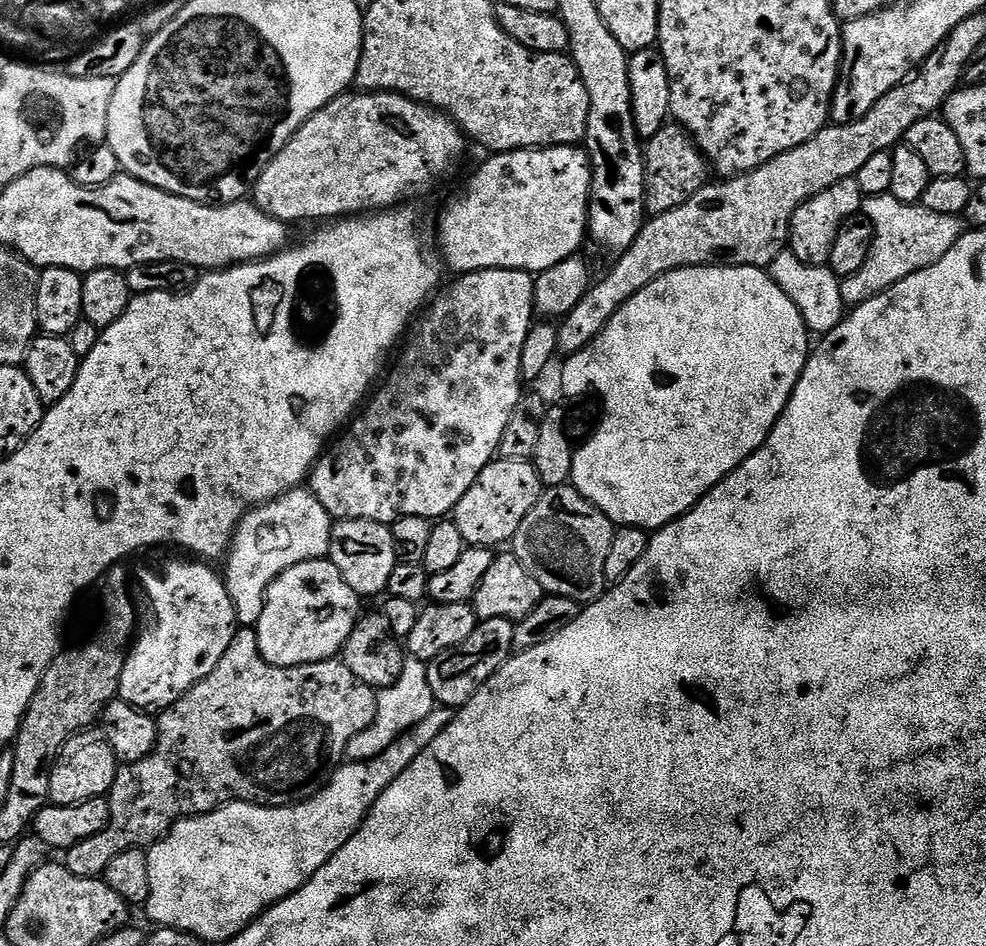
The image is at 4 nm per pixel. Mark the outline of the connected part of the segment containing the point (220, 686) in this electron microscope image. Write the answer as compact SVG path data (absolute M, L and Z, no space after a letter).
M244 626L237 631L236 637L230 642L226 654L222 654L222 662L214 666L214 670L202 682L187 692L178 702L174 702L170 707L163 709L156 720L156 748L146 758L142 758L133 764L125 764L117 767L116 777L112 783L106 797L110 808L108 824L94 838L86 838L86 842L78 842L78 846L67 849L63 853L62 863L65 868L70 870L78 878L90 878L91 880L103 877L106 866L110 858L122 854L131 848L149 849L153 844L158 843L179 820L187 820L190 816L205 816L207 812L213 812L215 808L222 808L226 804L233 802L243 802L245 804L263 804L270 808L283 808L290 804L298 804L302 800L309 800L310 797L319 792L327 784L333 772L340 767L346 757L346 746L354 734L362 734L366 726L374 722L376 713L376 694L377 689L366 686L344 664L343 659L333 658L314 662L313 664L303 664L293 668L283 668L268 664L260 653L258 638L256 637L255 627Z

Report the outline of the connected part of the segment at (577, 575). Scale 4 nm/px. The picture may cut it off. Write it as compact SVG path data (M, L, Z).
M575 486L556 488L545 487L538 502L518 526L514 538L510 541L510 552L522 562L522 566L543 586L545 593L562 598L570 598L581 606L587 606L600 599L606 591L604 571L606 558L610 554L610 542L614 542L616 528L612 520L602 510L590 503Z

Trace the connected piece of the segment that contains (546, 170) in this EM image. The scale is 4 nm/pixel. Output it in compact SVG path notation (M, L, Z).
M580 146L567 148L519 148L516 152L498 152L487 157L489 160L472 176L472 181L464 188L464 193L457 200L452 200L444 208L440 216L440 252L448 263L452 274L465 272L481 272L482 270L522 270L539 274L550 270L550 266L558 266L558 262L566 262L566 258L577 255L581 251L580 243L586 240L588 230L588 195L592 181L592 167L588 154Z

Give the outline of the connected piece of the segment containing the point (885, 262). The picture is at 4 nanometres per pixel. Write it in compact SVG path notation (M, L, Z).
M891 194L867 197L862 204L862 216L872 224L874 242L870 246L870 258L866 258L862 270L840 281L845 306L864 304L890 286L902 282L902 278L918 270L926 270L926 266L934 266L934 262L942 259L966 231L959 216L934 214L920 204L903 204Z

